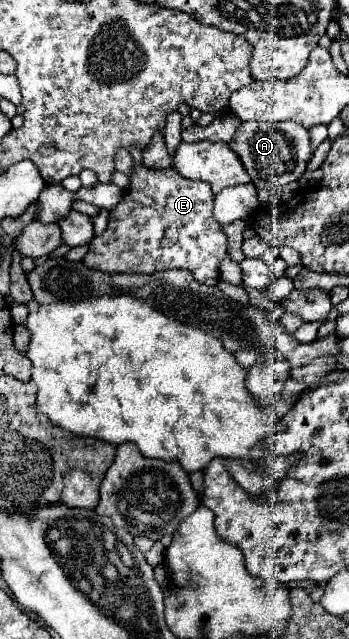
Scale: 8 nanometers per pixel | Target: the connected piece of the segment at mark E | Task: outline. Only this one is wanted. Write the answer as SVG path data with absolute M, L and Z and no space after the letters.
M134 163L130 177L130 187L124 189L122 199L114 209L110 209L110 223L102 235L96 235L88 243L88 253L82 263L104 273L158 273L166 269L188 269L204 285L218 285L220 263L226 257L228 243L222 225L212 217L214 193L204 181L184 179L174 169L148 169Z

